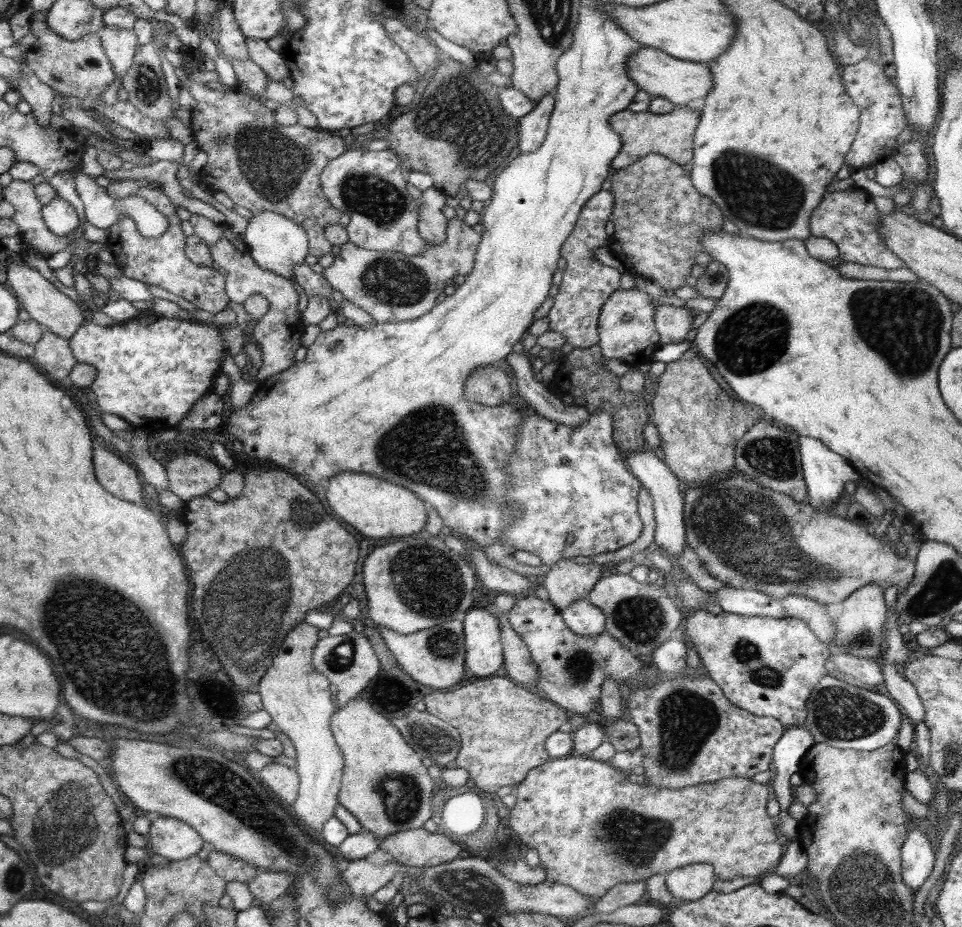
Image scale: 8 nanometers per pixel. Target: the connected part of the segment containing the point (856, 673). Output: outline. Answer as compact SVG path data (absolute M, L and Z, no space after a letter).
M834 651L830 658L836 665L836 670L852 675L862 683L878 686L878 684L884 682L880 659L868 660L868 658L856 658L852 654L837 651Z

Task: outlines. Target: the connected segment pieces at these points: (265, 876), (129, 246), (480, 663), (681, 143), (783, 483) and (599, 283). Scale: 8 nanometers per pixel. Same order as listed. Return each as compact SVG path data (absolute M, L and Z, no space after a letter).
M258 871L253 880L247 884L259 904L270 904L276 898L282 898L293 884L293 875L276 873L275 871Z
M143 178L112 180L111 184L106 187L106 192L112 198L129 197L136 194L164 214L169 222L166 231L156 238L144 237L131 219L121 219L107 228L110 233L106 243L125 278L134 278L140 282L160 286L160 288L188 300L196 308L214 315L229 307L230 300L225 290L225 276L220 274L218 268L210 269L208 266L196 264L186 257L185 240L187 236L180 226L181 220L176 213L177 206L168 196L164 195L160 188L151 186L150 182Z
M470 609L463 618L466 660L472 676L495 675L503 664L502 634L496 616L488 609Z
M678 106L667 114L653 114L652 111L634 112L630 109L617 112L611 117L612 128L622 136L622 148L611 162L612 171L630 166L640 157L656 153L668 157L672 162L683 165L693 157L693 142L700 116L696 110Z
M763 417L756 422L735 446L735 467L745 476L750 476L758 486L770 488L792 497L796 502L806 501L807 486L803 477L801 454L798 446L799 435L784 431L772 425Z
M603 189L591 196L583 204L574 230L561 246L561 256L566 259L567 266L554 304L547 314L550 322L548 332L564 334L567 343L574 349L590 348L599 343L597 323L602 305L612 292L620 289L622 273L617 268L604 266L594 258L594 249L609 245L610 236L606 234L605 226L612 214L614 201L611 191Z

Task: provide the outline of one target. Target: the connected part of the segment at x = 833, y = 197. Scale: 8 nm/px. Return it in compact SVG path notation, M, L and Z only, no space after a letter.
M857 186L846 190L828 192L820 204L810 214L810 234L826 237L839 250L839 260L866 266L879 266L888 270L902 268L904 261L886 247L884 237L878 231L880 212L876 209L873 197Z

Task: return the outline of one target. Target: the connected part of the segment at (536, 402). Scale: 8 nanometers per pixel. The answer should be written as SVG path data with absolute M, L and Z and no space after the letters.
M528 334L522 339L526 353L510 354L506 357L506 361L512 367L514 376L516 376L516 386L518 393L526 403L528 403L538 415L546 417L548 420L558 421L564 425L580 425L582 421L586 421L587 415L590 413L584 407L569 406L563 404L553 390L549 390L545 386L527 359L528 351L537 344L537 337Z

